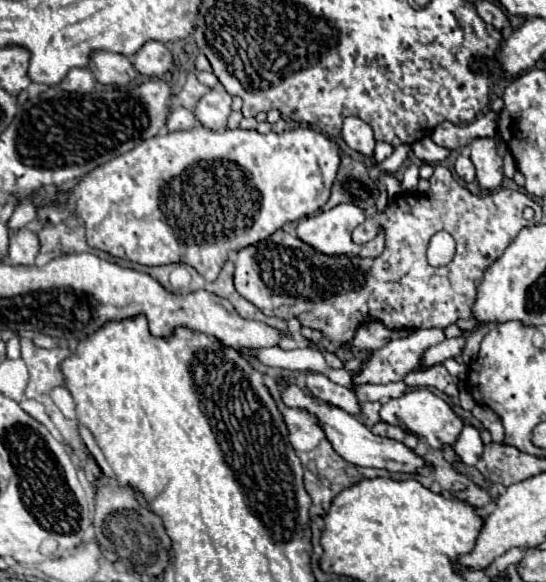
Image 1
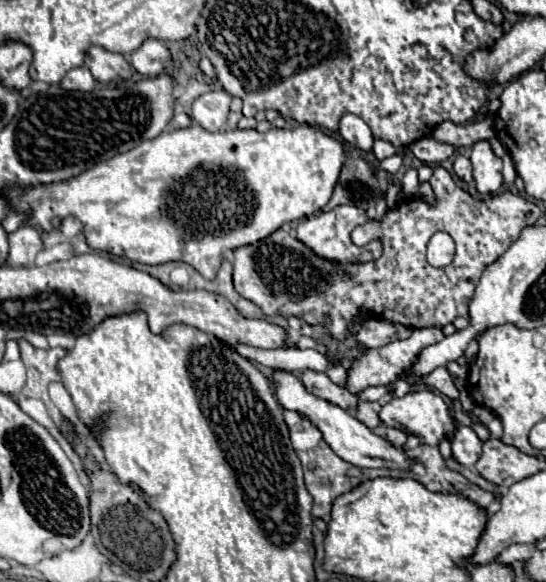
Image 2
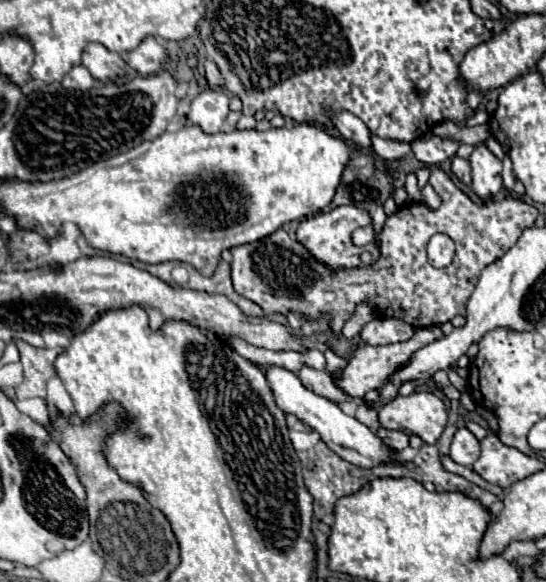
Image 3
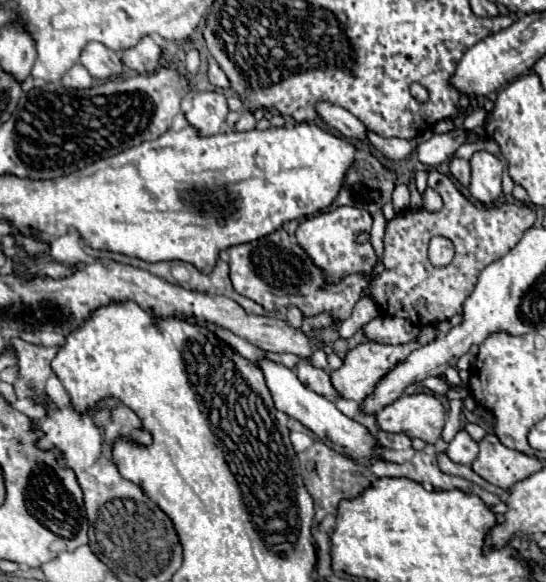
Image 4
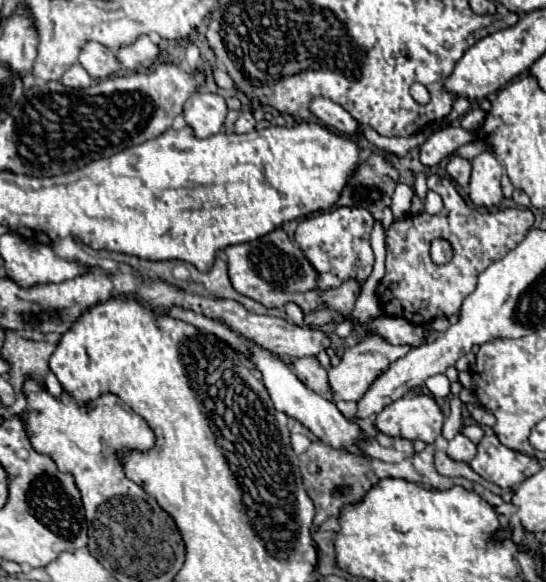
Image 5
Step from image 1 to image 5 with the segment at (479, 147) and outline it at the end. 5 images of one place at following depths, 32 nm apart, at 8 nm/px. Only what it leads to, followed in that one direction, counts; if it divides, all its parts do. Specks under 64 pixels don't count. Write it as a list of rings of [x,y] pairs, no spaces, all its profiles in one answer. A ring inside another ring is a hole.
[[[482,152],[472,160],[472,178],[470,178],[468,196],[474,206],[492,208],[502,204],[504,200],[500,188],[502,174],[504,174],[502,164],[490,152]]]

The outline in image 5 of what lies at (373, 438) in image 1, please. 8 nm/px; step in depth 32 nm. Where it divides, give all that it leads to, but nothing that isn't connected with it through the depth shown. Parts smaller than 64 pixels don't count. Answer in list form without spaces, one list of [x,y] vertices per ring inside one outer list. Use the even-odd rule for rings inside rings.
[[[248,342],[248,352],[250,352],[250,362],[254,364],[254,368],[262,374],[262,382],[274,402],[274,408],[300,420],[314,436],[318,436],[322,442],[326,442],[328,446],[334,446],[334,448],[346,448],[346,446],[356,446],[358,442],[362,442],[360,438],[360,428],[350,422],[338,408],[334,402],[330,402],[328,398],[316,394],[314,390],[310,390],[308,386],[304,386],[298,376],[294,374],[294,370],[276,354],[272,354],[270,350],[262,348],[260,344],[254,344],[254,342]]]

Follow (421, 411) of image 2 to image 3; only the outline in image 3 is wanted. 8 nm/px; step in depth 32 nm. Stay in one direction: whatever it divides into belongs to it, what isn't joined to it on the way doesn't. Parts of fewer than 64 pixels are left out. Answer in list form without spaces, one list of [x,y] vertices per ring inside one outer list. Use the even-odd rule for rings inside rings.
[[[414,392],[382,406],[378,420],[386,430],[404,430],[410,436],[422,438],[426,444],[436,444],[446,426],[448,412],[436,394]]]

